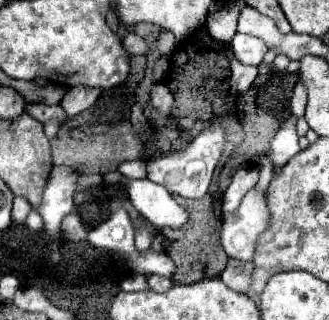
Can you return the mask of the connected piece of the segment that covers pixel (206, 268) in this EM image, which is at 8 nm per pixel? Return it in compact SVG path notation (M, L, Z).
M218 172L214 176L214 182L210 186L210 192L200 198L200 200L186 200L182 196L174 196L176 202L180 206L186 208L188 212L188 222L182 228L162 228L160 232L164 234L164 238L170 242L168 246L168 256L172 258L172 262L176 264L176 272L172 276L174 282L178 284L194 284L198 280L204 278L216 278L224 272L228 256L224 254L224 250L220 250L220 218L222 218L222 198L218 192Z

